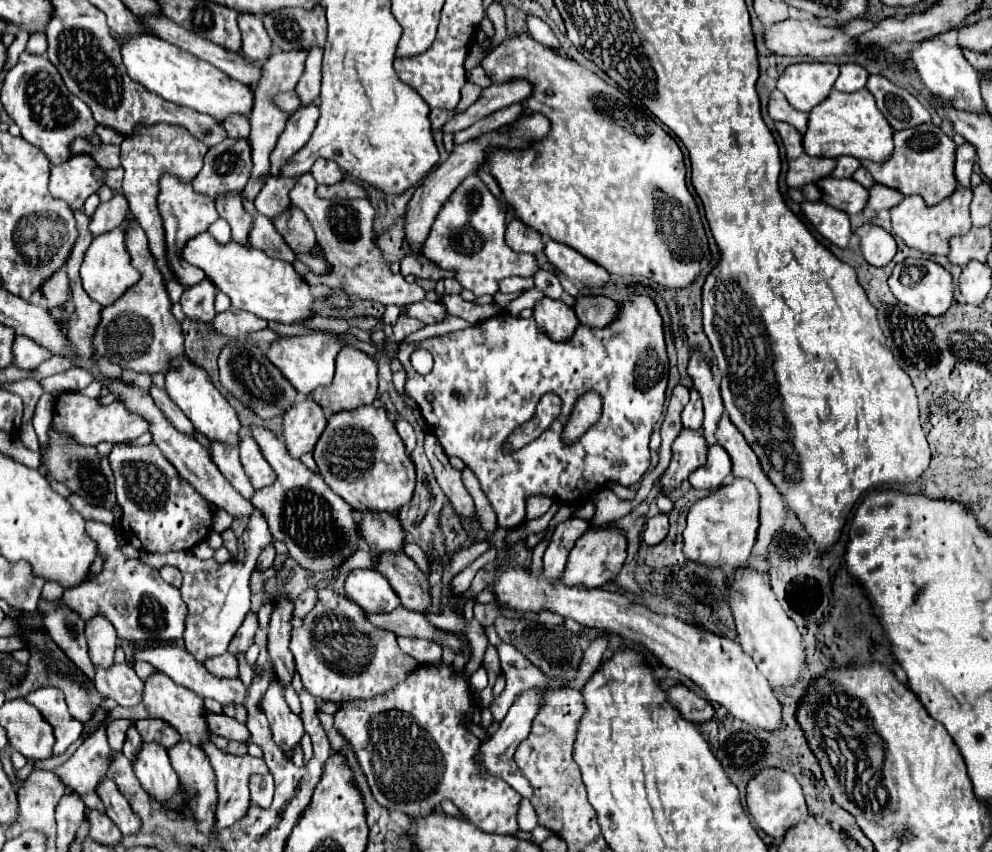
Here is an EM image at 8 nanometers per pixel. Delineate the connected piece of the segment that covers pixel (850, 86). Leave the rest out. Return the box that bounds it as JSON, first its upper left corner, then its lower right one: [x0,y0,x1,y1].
[834,64,868,92]

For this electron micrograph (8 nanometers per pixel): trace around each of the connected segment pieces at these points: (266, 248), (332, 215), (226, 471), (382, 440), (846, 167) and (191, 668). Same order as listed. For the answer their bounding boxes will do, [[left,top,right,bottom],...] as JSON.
[[248,216,294,262],[290,172,424,306],[210,440,254,500],[314,406,414,512],[832,156,862,178],[134,642,246,704]]

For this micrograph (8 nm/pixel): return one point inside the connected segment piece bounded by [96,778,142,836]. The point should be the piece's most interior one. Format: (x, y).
(117, 807)

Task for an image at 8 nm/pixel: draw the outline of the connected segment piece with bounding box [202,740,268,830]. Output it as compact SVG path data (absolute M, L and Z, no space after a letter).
M206 740L202 744L204 752L208 754L214 770L216 770L216 784L218 784L218 808L216 808L216 830L222 830L226 826L236 824L238 820L242 820L250 808L250 790L248 790L248 780L252 774L266 774L268 766L264 764L262 758L254 758L250 754L244 756L232 756L228 752L222 752L216 748L216 744L212 744L210 740Z

